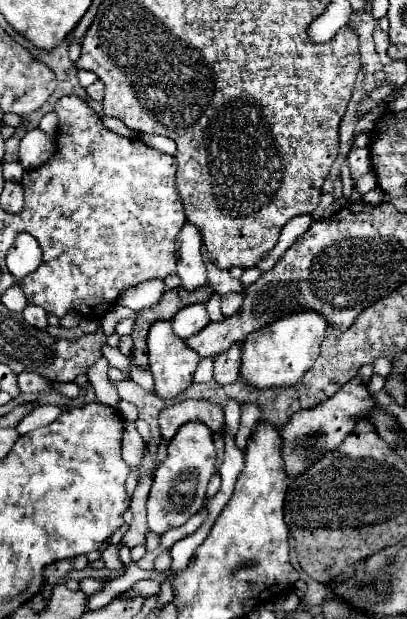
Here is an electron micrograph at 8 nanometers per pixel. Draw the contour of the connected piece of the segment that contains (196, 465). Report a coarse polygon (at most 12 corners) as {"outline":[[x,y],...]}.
{"outline":[[184,423],[154,471],[148,529],[186,523],[216,471],[212,431]]}

